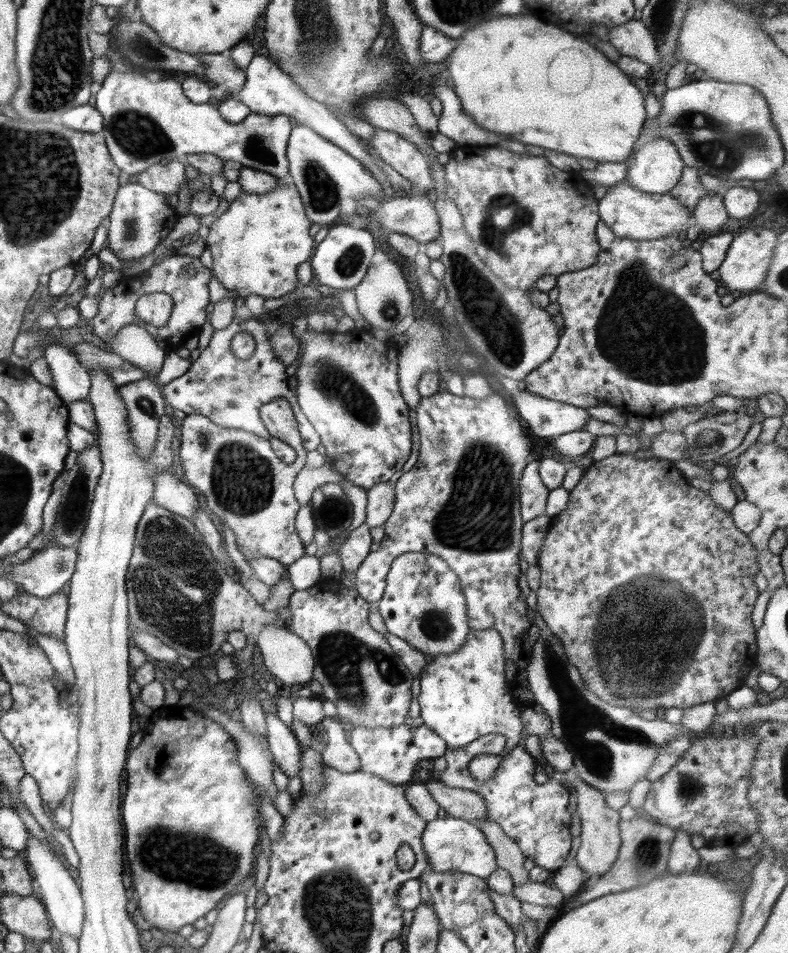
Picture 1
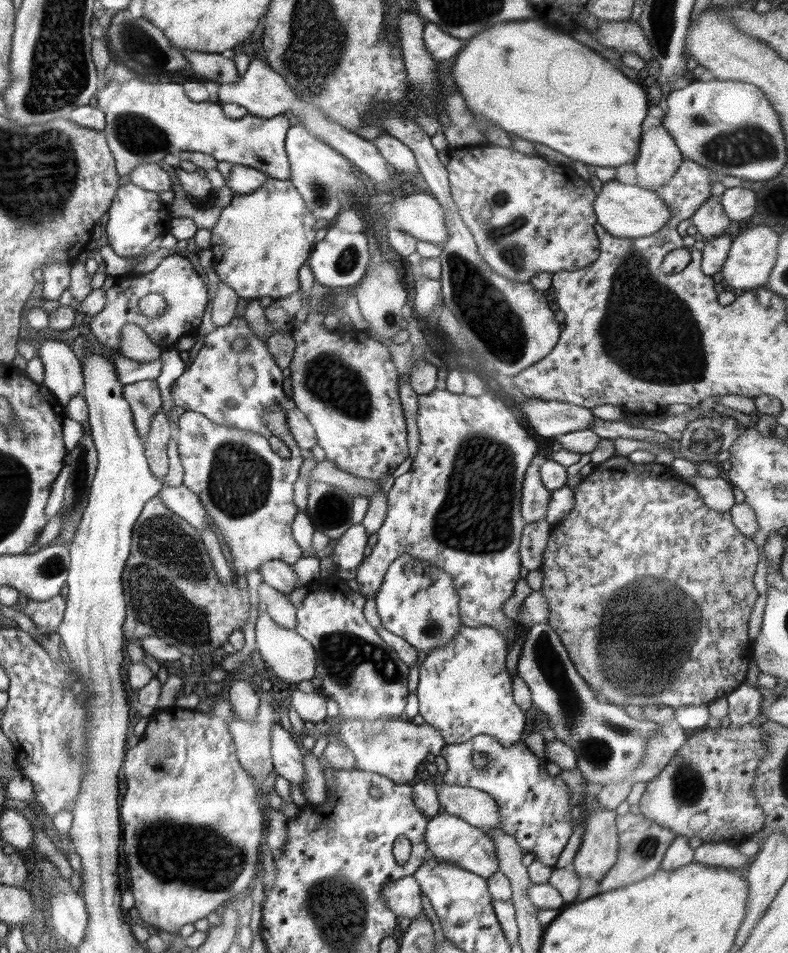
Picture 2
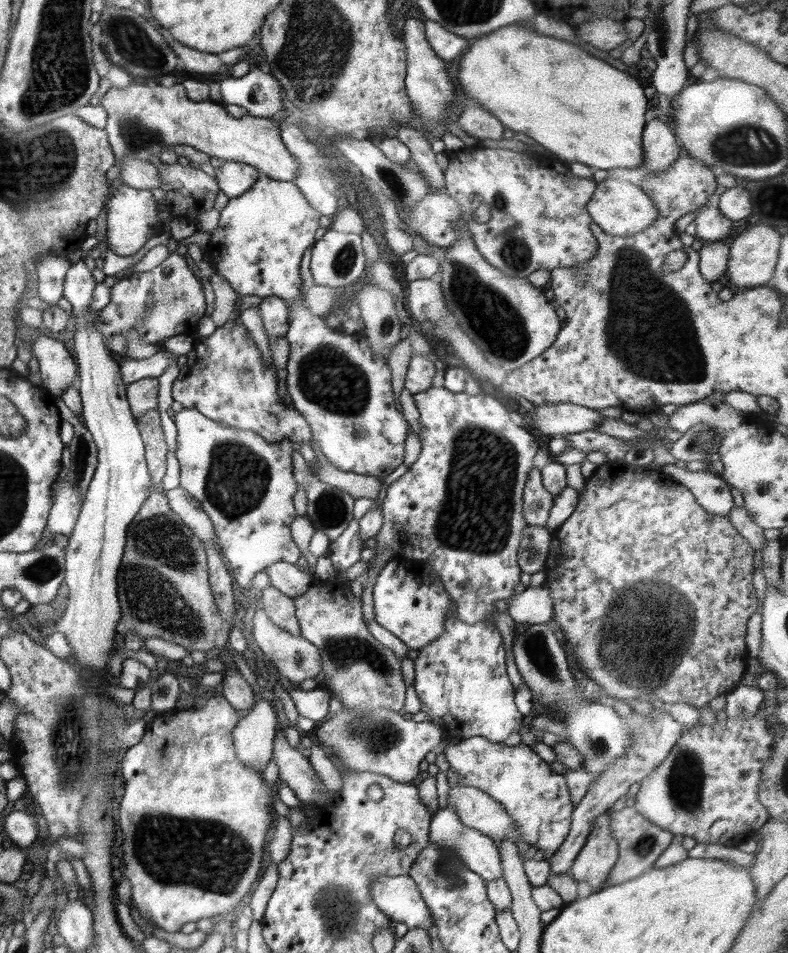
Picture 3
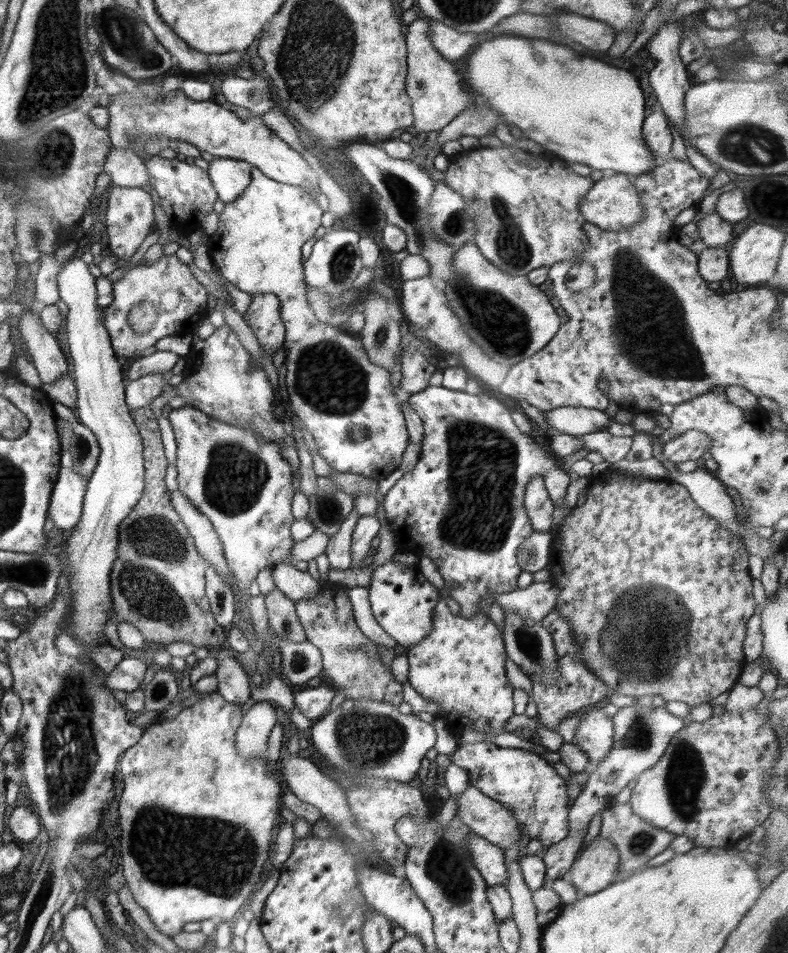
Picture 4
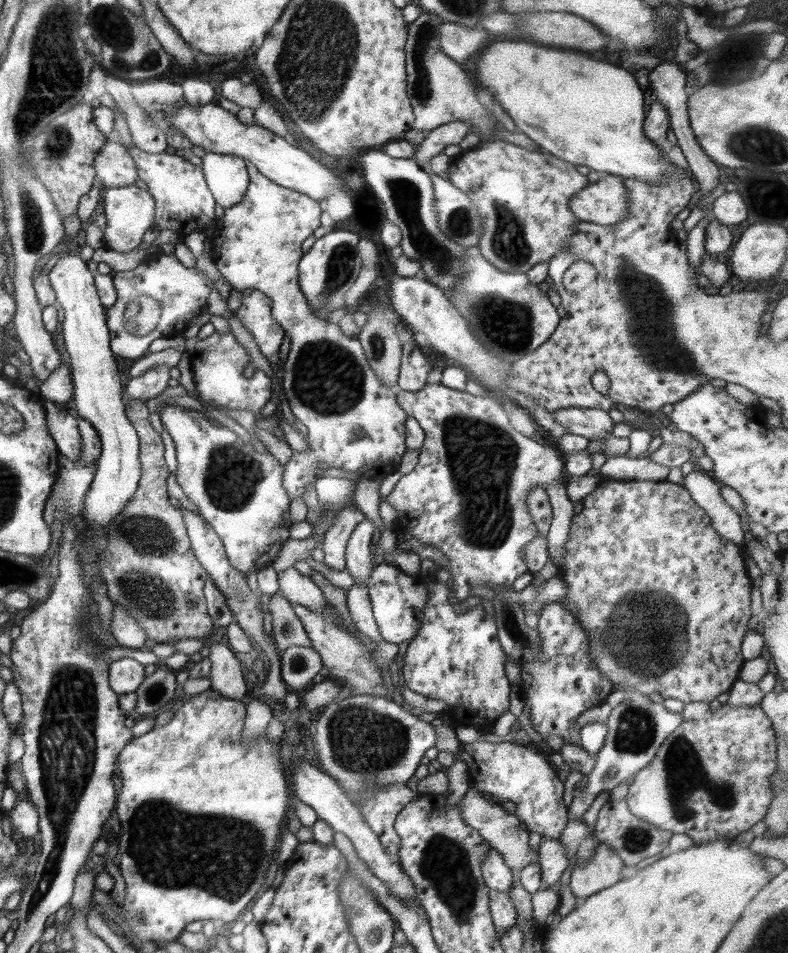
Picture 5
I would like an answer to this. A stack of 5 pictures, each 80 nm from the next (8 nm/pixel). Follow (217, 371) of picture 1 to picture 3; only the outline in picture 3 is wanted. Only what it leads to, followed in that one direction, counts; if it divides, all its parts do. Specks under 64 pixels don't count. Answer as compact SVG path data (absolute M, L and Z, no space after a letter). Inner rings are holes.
M231 318L222 326L210 327L206 337L199 338L194 348L197 361L188 367L182 380L174 381L173 400L180 402L183 408L196 409L216 422L253 430L266 442L290 439L296 444L310 444L313 440L310 425L294 407L284 403L276 368L265 363L260 349L242 323L236 323ZM240 372L242 383L238 378Z

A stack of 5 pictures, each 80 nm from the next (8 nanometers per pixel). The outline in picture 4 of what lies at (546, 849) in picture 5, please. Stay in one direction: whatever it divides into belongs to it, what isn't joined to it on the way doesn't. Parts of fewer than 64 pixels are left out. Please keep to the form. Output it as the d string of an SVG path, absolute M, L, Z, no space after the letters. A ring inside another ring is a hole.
M642 702L638 705L620 707L613 718L615 733L612 751L599 763L597 769L589 774L583 791L574 799L569 808L569 833L564 840L547 848L544 854L546 865L545 878L559 879L569 872L576 854L582 848L583 838L588 832L588 824L595 814L600 814L608 804L620 794L620 791L632 780L636 780L645 770L652 768L664 755L668 743L675 734L688 725L688 722L670 714L664 706L647 707Z

